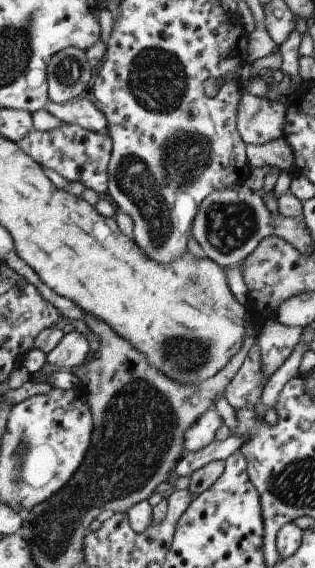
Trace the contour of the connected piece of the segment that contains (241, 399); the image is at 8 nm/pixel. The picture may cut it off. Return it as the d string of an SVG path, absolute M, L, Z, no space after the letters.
M255 344L249 349L235 376L225 386L223 396L234 410L253 408L267 379L263 378L259 347Z

